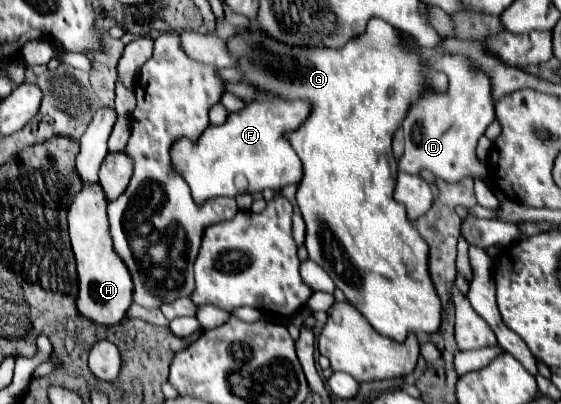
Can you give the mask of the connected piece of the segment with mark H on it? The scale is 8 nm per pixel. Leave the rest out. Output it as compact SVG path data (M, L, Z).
M101 186L83 188L75 194L69 210L67 210L67 224L69 224L69 238L71 248L77 262L77 276L79 276L79 294L77 294L77 312L95 324L113 326L119 324L131 306L131 292L133 282L129 280L129 272L121 258L113 252L109 230L107 230L107 212L105 212L105 194Z

